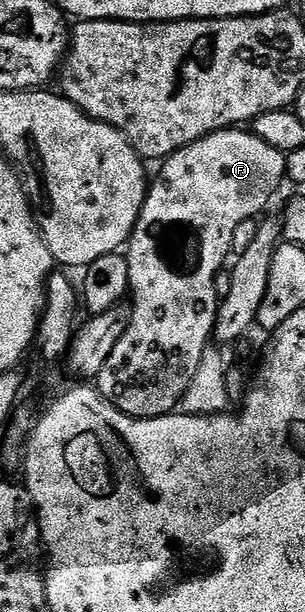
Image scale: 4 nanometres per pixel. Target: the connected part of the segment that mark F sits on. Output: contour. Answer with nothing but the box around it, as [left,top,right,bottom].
[94,130,285,420]

